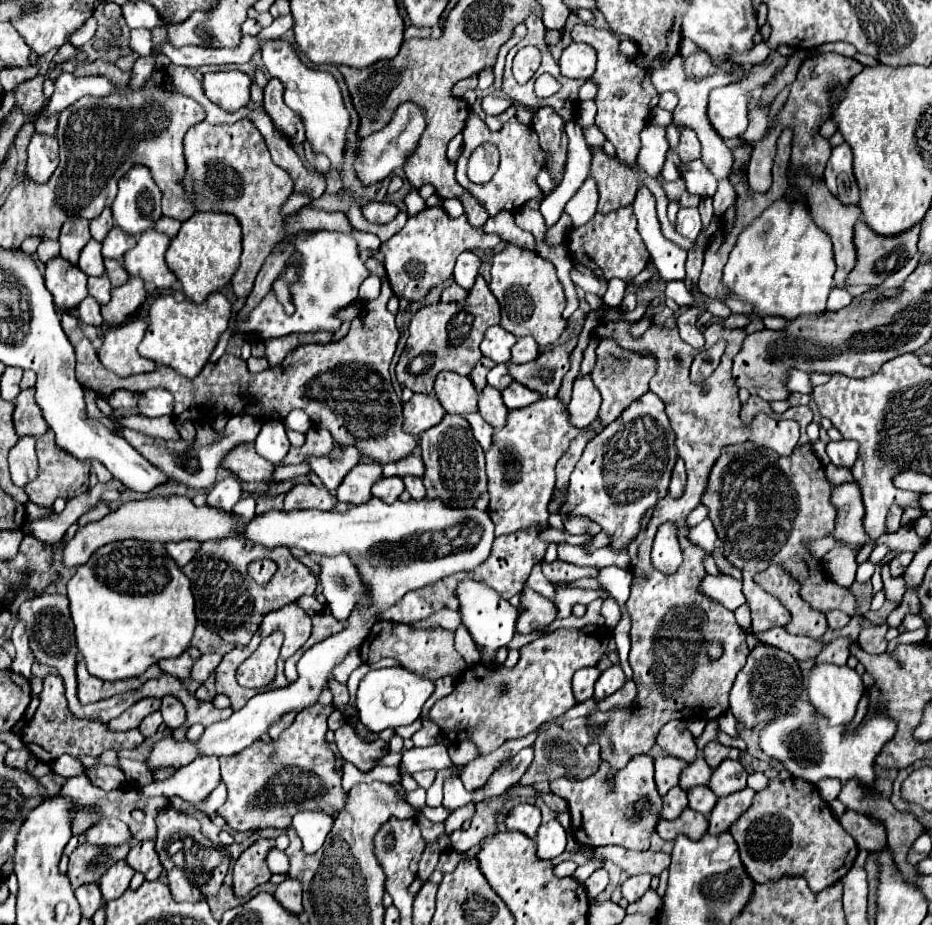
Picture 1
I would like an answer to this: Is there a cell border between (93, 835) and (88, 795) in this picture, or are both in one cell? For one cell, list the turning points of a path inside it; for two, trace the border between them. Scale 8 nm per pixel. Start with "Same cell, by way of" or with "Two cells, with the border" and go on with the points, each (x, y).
Two cells, with the border (84, 834), (100, 819), (119, 819), (129, 827), (133, 842)

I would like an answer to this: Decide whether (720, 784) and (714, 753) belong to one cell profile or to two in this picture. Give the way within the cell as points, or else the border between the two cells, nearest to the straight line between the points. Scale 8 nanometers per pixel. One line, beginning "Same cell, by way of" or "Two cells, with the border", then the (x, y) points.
Two cells, with the border (713, 769), (718, 768), (719, 764), (722, 764), (723, 760), (726, 759), (740, 761)

